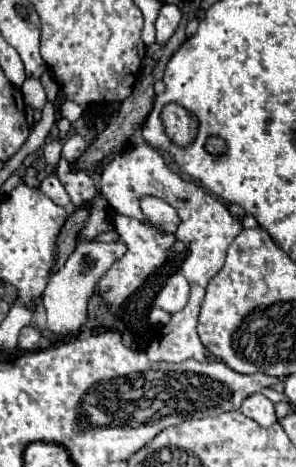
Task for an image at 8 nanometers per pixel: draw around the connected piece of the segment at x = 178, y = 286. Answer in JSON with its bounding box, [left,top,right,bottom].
[156,271,190,313]

